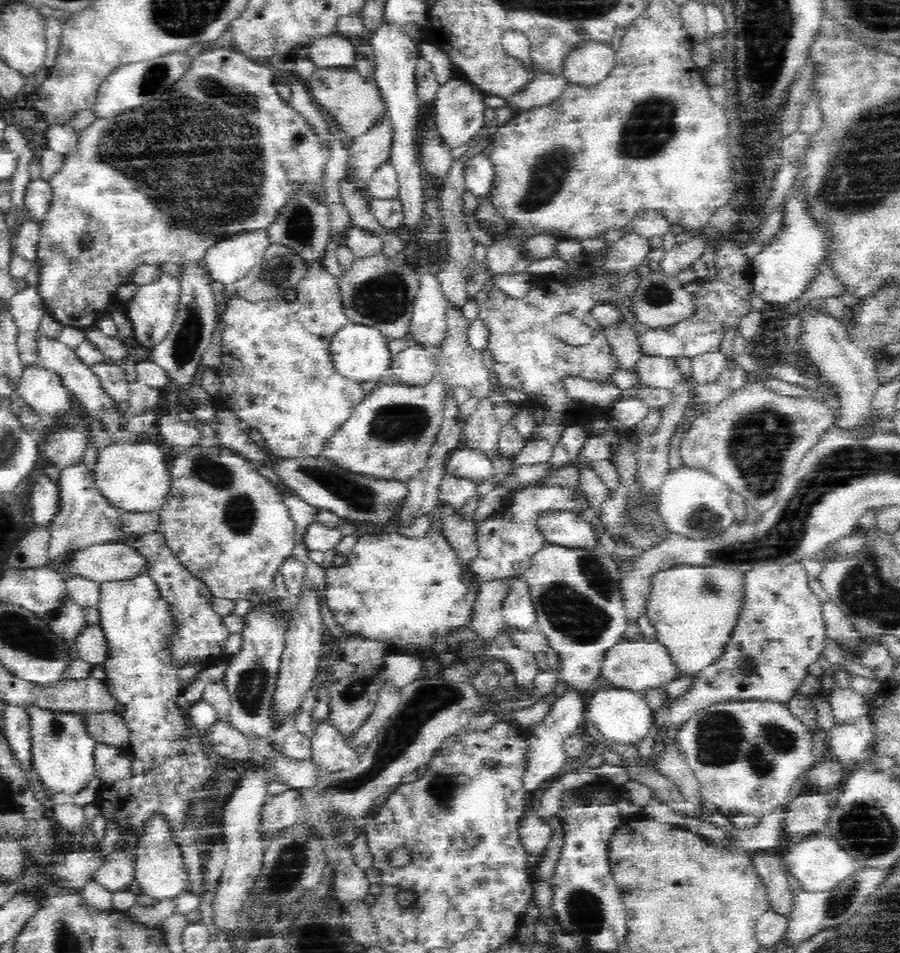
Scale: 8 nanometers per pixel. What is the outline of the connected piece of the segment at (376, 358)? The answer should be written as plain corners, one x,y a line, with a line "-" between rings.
349,321
332,334
328,344
328,352
332,357
332,366
336,372
351,381
376,382
390,368
391,353
388,339
376,328
366,324

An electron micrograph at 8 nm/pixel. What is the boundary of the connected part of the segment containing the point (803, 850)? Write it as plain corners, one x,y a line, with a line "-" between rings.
811,836
790,845
783,853
786,871
794,876
808,892
826,892
836,888
843,880
859,868
857,860
850,856
834,838

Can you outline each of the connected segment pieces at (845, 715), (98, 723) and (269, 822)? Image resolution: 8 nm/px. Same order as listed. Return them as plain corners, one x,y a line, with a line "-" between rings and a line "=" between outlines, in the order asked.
852,686
848,688
831,688
828,696
830,707
836,721
854,722
862,714
870,713
870,704
865,704
862,694
855,691
=
118,712
87,713
87,731
97,743
122,749
129,743
131,728
=
291,788
283,794
273,796
261,812
259,832
263,832
270,842
282,828
301,820
302,808
303,797
299,789

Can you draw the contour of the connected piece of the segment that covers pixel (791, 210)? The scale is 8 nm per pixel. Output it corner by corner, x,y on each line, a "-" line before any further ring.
801,184
797,188
799,190
796,195
786,195
784,200
782,232
772,237
767,247
750,260
748,276
753,291
771,305
784,307
796,301
817,275
819,266
827,264
824,231
809,219
808,213
804,211
804,192

